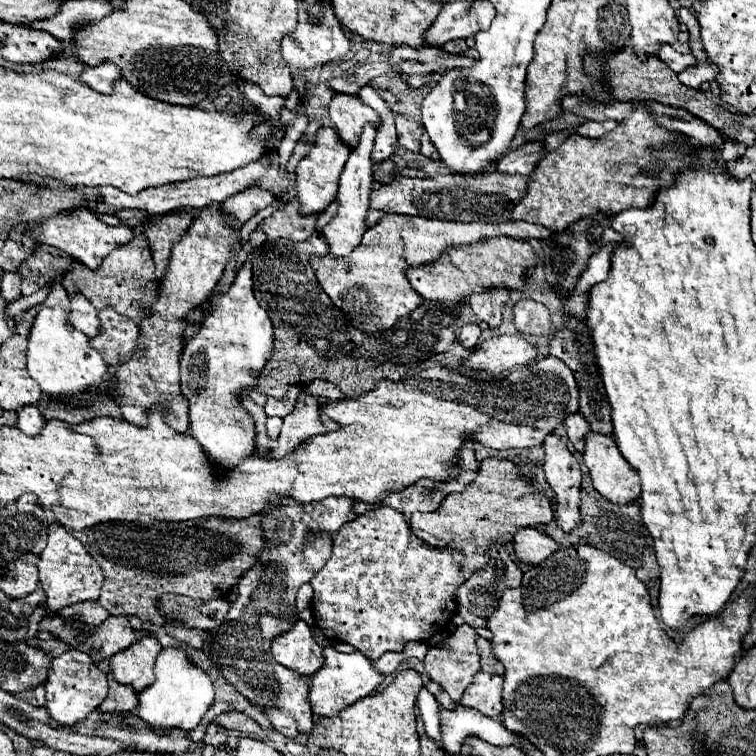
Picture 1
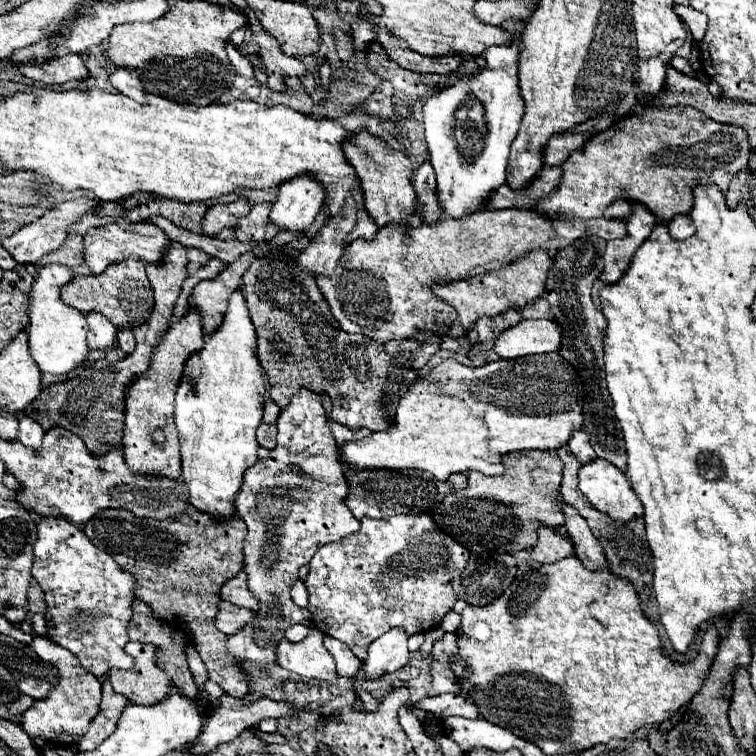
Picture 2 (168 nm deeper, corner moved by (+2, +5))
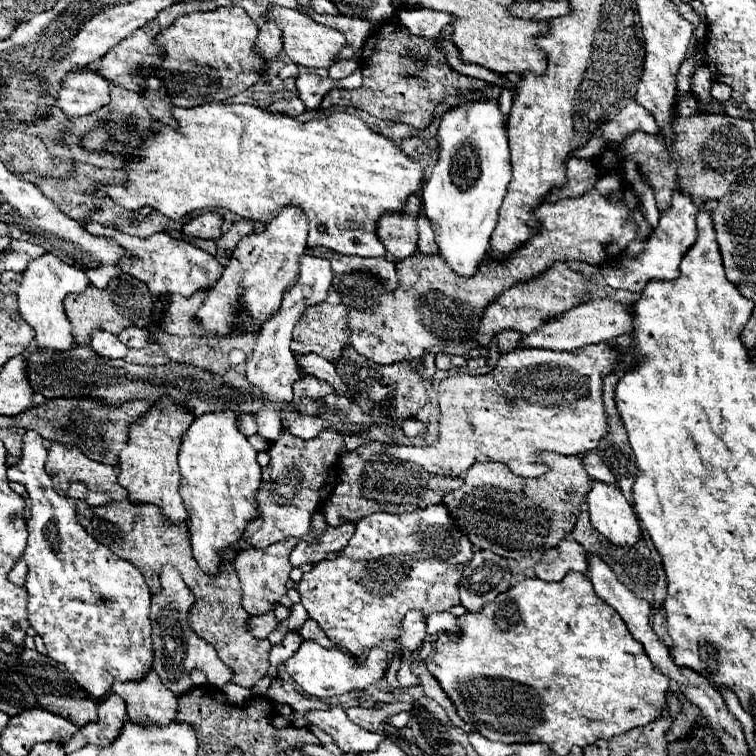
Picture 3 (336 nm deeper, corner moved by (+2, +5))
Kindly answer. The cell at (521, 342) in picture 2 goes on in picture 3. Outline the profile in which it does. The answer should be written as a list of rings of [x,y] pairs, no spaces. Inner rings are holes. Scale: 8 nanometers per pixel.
[[[592,300],[588,304],[568,310],[556,318],[550,318],[550,322],[542,322],[534,332],[522,336],[520,346],[522,348],[544,348],[544,350],[554,350],[554,352],[572,352],[572,350],[578,350],[578,348],[584,348],[590,344],[618,338],[628,332],[630,332],[628,306],[622,306],[614,300]]]

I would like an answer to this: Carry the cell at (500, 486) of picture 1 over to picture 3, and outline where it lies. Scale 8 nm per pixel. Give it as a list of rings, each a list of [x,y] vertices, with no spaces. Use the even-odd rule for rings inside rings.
[[[540,452],[538,456],[546,462],[548,472],[540,478],[518,478],[506,466],[490,462],[490,464],[474,464],[464,478],[464,486],[444,494],[444,506],[450,510],[452,522],[468,536],[468,540],[480,550],[492,550],[504,558],[522,558],[530,554],[530,548],[550,550],[562,538],[566,538],[578,518],[580,506],[586,500],[590,490],[590,478],[580,464],[580,456],[564,456],[556,452]]]

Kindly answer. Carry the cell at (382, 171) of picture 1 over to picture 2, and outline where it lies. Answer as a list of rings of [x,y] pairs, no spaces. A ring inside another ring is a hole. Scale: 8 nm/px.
[[[358,132],[354,142],[344,146],[344,154],[348,162],[354,166],[362,182],[366,210],[376,220],[376,224],[380,228],[388,224],[406,226],[408,218],[414,216],[414,210],[416,210],[416,192],[410,182],[410,176],[412,176],[410,160],[404,154],[394,152],[384,140],[368,132]]]

